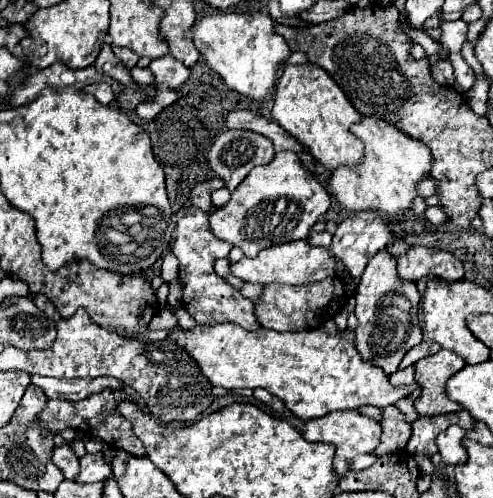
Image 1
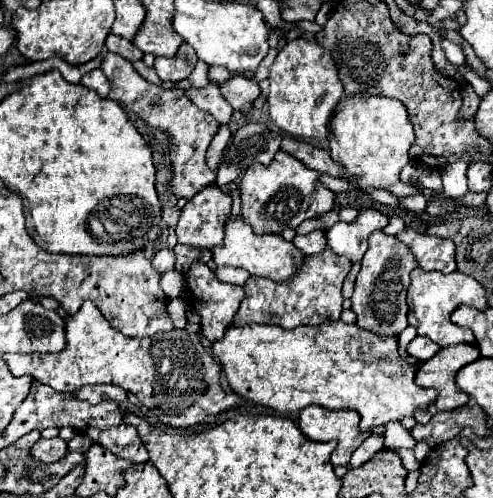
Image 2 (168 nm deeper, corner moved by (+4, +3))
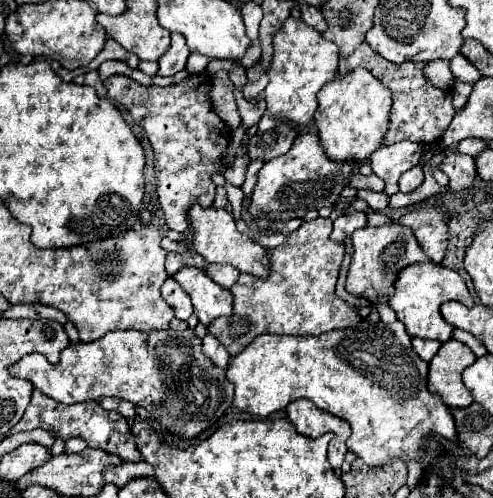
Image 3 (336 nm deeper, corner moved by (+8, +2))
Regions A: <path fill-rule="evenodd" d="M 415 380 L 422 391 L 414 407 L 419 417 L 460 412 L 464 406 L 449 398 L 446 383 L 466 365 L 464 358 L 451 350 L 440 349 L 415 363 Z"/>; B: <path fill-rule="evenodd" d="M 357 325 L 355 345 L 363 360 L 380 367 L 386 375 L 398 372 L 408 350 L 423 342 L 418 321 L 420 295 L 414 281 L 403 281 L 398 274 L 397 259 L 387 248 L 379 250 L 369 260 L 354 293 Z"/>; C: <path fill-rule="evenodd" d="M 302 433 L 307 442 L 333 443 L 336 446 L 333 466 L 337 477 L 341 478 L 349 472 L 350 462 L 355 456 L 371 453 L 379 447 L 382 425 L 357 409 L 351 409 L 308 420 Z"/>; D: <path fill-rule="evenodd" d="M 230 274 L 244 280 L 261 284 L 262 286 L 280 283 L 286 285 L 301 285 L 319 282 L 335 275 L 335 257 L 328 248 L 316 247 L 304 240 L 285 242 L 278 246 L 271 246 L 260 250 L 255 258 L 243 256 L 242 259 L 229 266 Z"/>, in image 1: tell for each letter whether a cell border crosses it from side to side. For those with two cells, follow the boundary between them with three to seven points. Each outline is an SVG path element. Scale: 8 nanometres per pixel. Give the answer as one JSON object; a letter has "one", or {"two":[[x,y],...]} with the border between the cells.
{"A":"one","B":"one","C":"one","D":"one"}

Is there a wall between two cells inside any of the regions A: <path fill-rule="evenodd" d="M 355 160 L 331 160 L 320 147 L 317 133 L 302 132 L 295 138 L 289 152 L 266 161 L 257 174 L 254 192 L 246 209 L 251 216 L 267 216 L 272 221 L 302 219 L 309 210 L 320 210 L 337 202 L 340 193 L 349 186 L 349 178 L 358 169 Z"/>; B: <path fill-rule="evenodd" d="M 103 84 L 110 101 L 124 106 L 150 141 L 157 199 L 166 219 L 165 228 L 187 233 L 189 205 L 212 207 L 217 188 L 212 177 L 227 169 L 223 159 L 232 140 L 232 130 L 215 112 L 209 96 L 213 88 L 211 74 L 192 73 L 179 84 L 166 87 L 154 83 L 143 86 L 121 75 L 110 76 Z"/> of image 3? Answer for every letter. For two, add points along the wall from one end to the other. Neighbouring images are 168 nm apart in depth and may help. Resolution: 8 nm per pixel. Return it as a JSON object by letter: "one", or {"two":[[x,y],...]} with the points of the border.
{"A":"one","B":"one"}

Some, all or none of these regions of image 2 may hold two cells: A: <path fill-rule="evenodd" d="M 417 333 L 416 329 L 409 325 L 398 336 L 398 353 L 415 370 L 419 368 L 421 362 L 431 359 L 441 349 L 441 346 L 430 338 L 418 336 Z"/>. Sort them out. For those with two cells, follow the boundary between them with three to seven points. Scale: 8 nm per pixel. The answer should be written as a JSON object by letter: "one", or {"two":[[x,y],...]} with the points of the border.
{"A":{"two":[[417,336],[407,345],[406,350],[421,361]]}}

